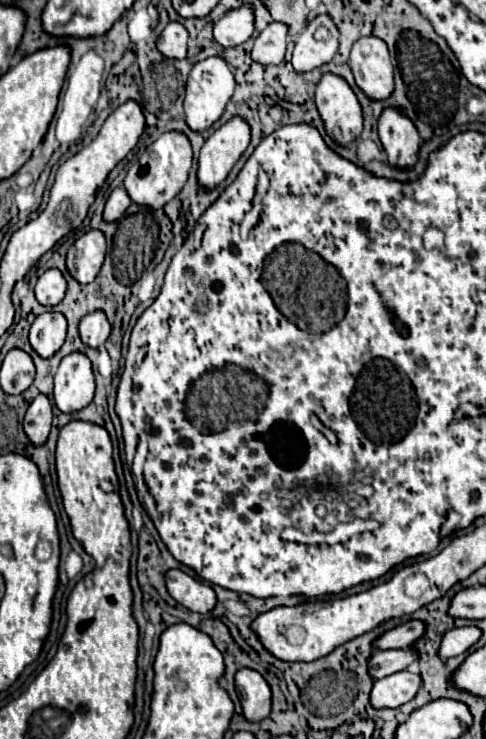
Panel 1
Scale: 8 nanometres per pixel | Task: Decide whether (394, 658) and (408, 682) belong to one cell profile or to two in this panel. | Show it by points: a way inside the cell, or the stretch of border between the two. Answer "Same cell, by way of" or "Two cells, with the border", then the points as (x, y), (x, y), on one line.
Two cells, with the border (373, 680), (382, 679), (383, 677), (387, 677), (387, 675), (392, 675), (393, 673), (398, 673), (399, 671), (409, 669)

